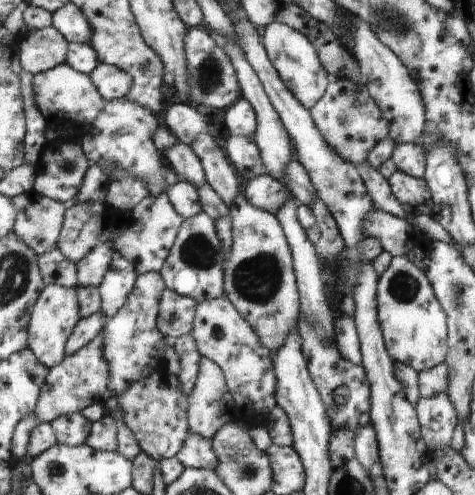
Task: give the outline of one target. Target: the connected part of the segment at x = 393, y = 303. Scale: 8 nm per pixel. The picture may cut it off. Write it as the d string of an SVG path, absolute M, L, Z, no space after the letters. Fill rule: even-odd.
M406 255L392 257L390 265L379 277L376 304L385 347L393 361L407 364L416 372L430 370L445 362L448 352L446 313L435 297L432 285L429 278L426 278L424 270L414 266L414 263Z

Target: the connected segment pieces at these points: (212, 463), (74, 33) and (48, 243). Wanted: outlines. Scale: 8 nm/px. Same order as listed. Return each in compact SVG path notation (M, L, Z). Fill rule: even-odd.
M190 433L183 442L182 448L175 456L184 468L194 467L197 469L215 470L217 463L211 439Z
M68 1L56 12L53 12L52 26L67 40L73 43L86 43L89 45L91 28L84 13L74 6L72 1Z
M31 190L11 198L17 208L13 233L38 256L57 248L67 204Z

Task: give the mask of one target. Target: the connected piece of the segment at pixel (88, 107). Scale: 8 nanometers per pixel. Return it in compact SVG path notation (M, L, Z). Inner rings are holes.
M67 62L59 64L46 72L33 76L33 93L39 111L46 119L48 126L55 130L78 132L86 125L92 124L98 118L105 106L105 100L90 75L74 70Z

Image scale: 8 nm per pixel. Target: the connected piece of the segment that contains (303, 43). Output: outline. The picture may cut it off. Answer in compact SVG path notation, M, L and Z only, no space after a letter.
M276 21L261 31L261 41L283 84L304 108L311 109L322 98L331 79L318 59L316 46L306 35Z

